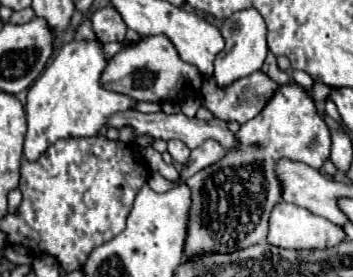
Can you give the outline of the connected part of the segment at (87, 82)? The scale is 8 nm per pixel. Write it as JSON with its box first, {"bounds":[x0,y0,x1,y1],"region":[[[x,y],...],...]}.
{"bounds":[23,40,135,160],"region":[[[73,40],[57,50],[53,62],[27,92],[25,112],[29,130],[23,148],[27,160],[37,160],[57,140],[95,136],[105,126],[105,120],[109,120],[109,116],[133,108],[135,100],[131,100],[129,96],[109,92],[99,86],[99,76],[105,66],[107,56],[103,54],[99,40]]]}

